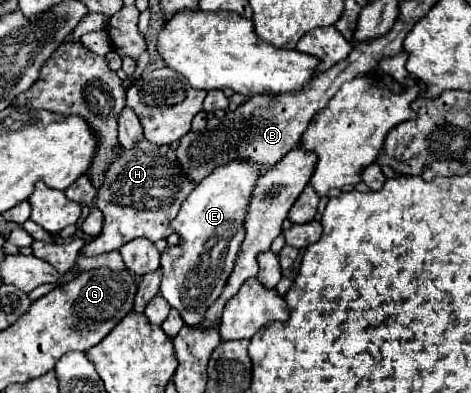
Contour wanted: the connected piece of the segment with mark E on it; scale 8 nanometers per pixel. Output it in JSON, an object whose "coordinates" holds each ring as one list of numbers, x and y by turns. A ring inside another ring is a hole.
{"coordinates":[[236,161,218,167,194,187,194,191,184,199,176,219,170,223,178,233,180,243,176,247,168,247,160,257,160,265,164,269,160,295,178,309,184,323,190,327,204,319,204,311,220,295,232,271,232,263,244,239,244,205,248,205,258,177,258,165,254,163]]}

